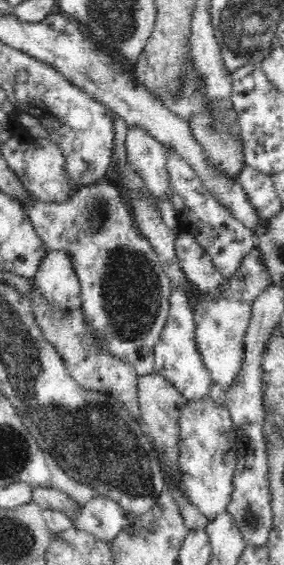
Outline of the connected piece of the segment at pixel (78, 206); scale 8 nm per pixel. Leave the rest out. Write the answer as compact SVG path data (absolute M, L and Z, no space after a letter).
M97 182L76 187L73 194L61 203L35 199L25 206L24 211L45 246L67 251L71 255L71 263L81 285L81 309L94 329L91 335L99 339L99 343L107 347L111 355L130 364L138 376L153 373L155 344L159 342L167 324L172 286L159 262L158 254L133 226L123 191L117 185Z

